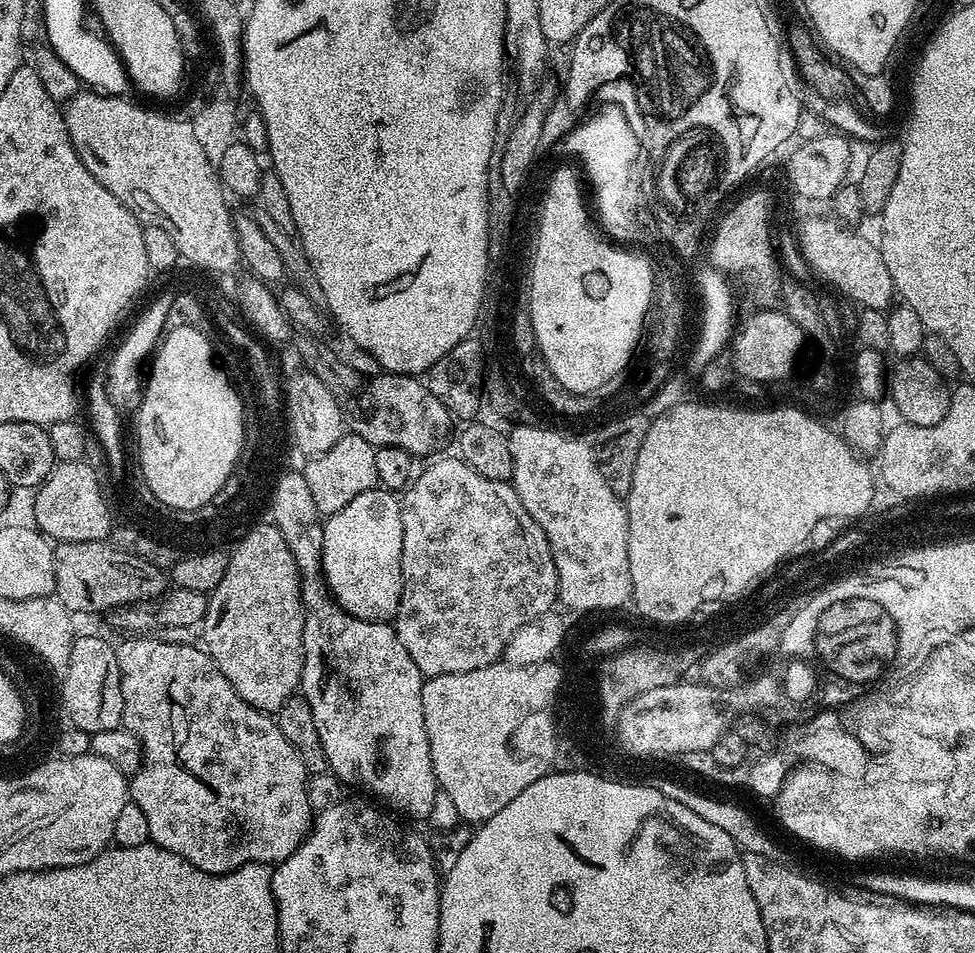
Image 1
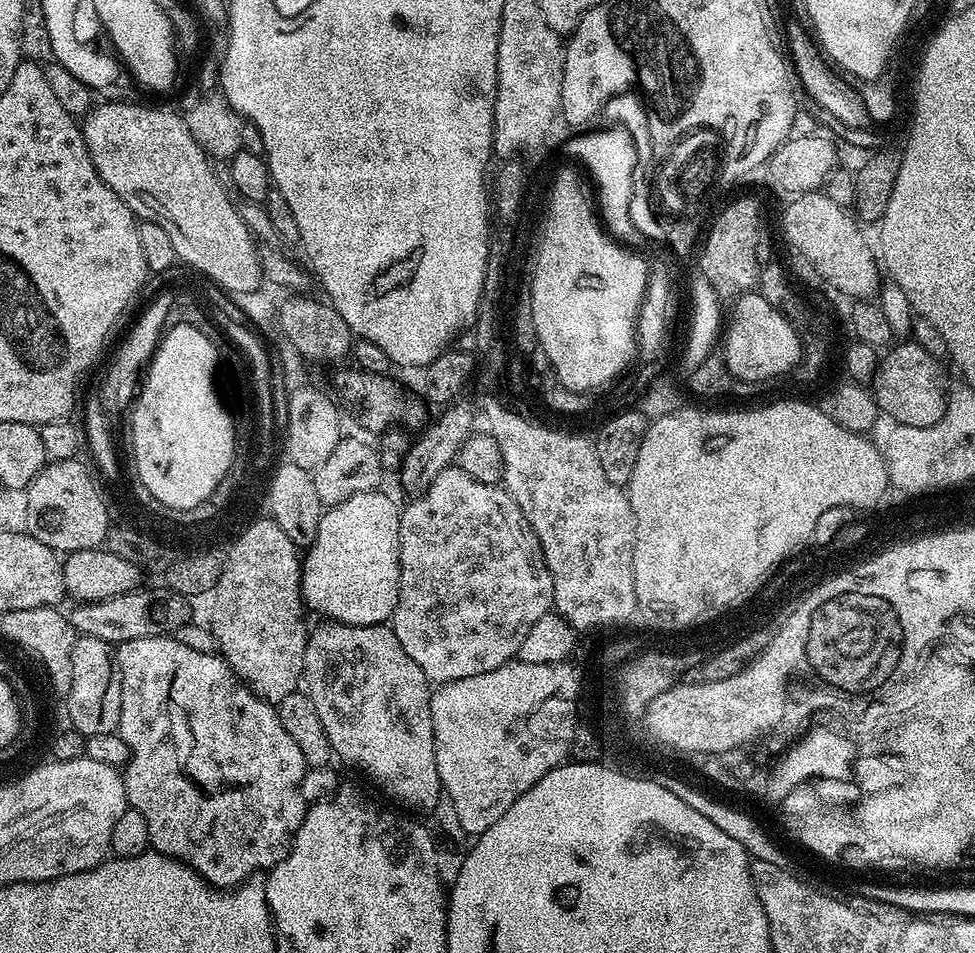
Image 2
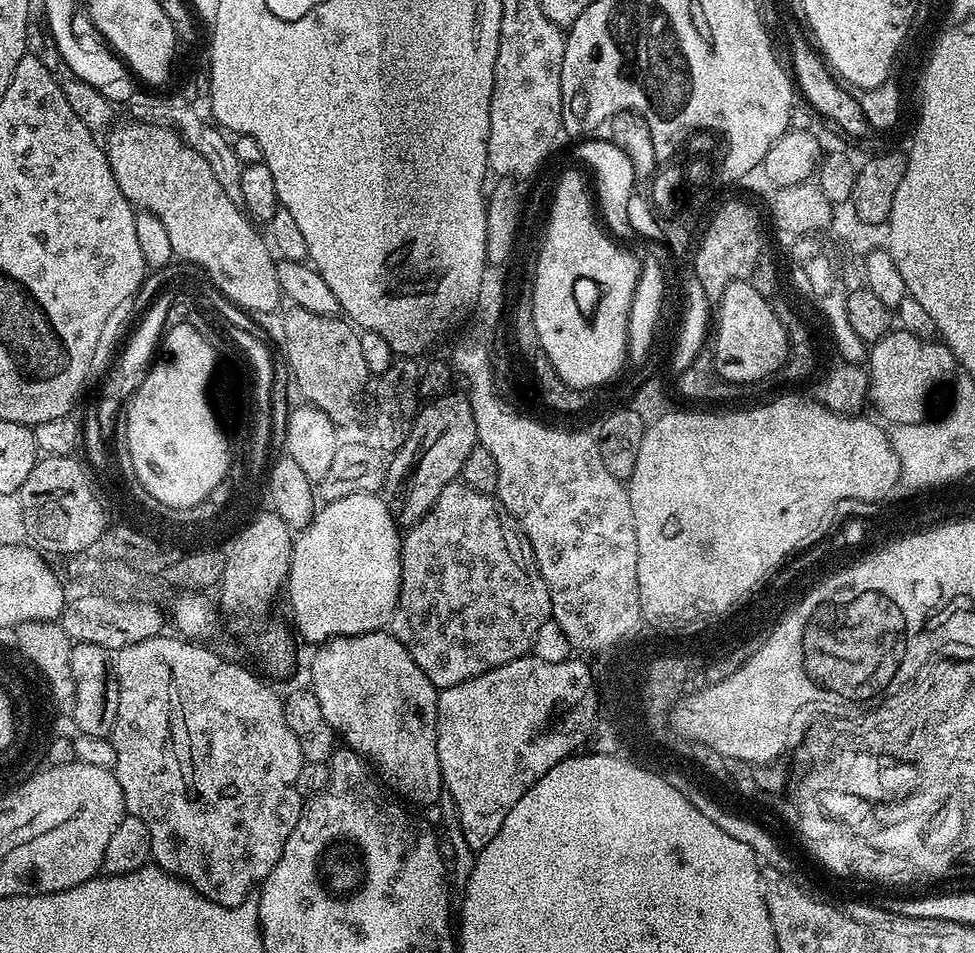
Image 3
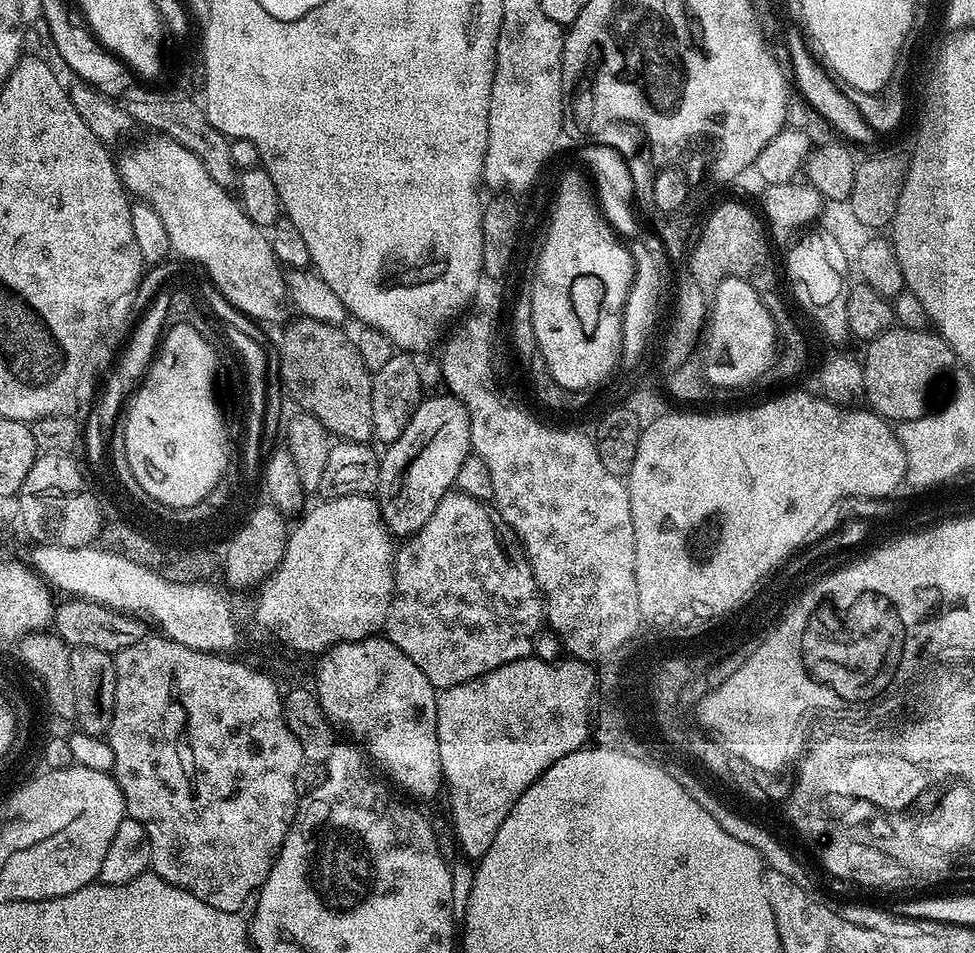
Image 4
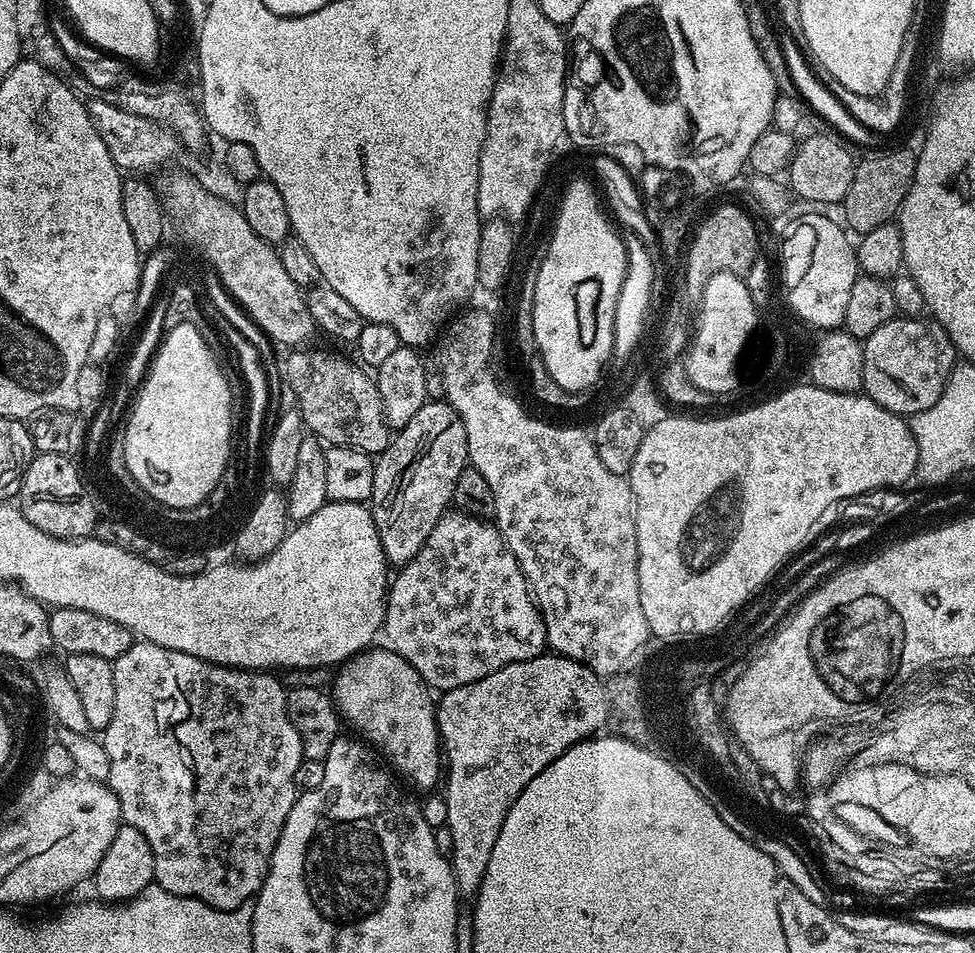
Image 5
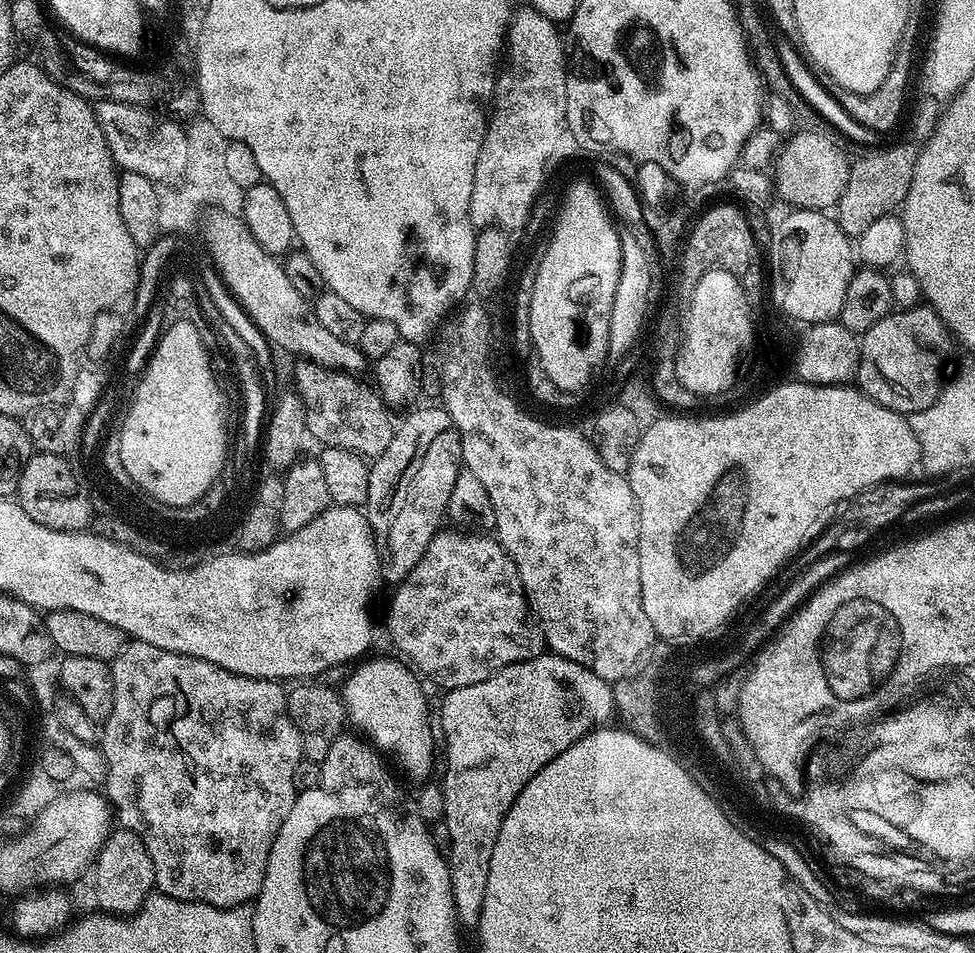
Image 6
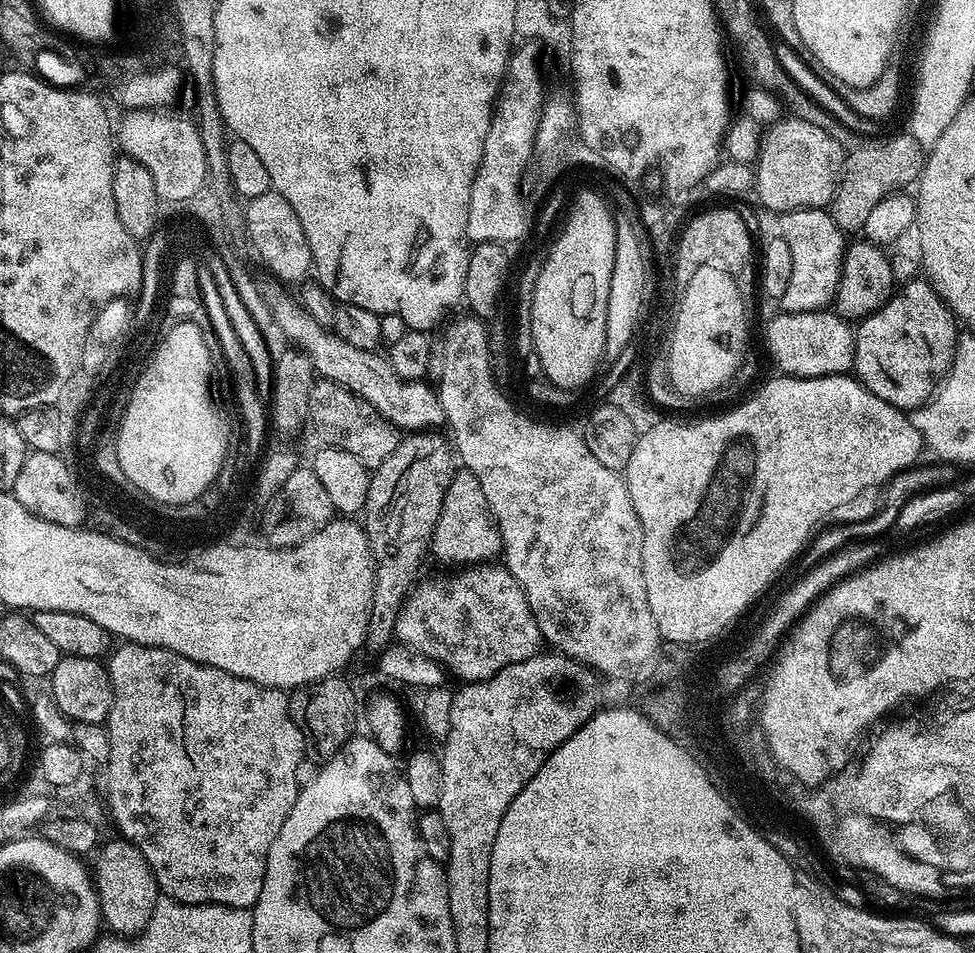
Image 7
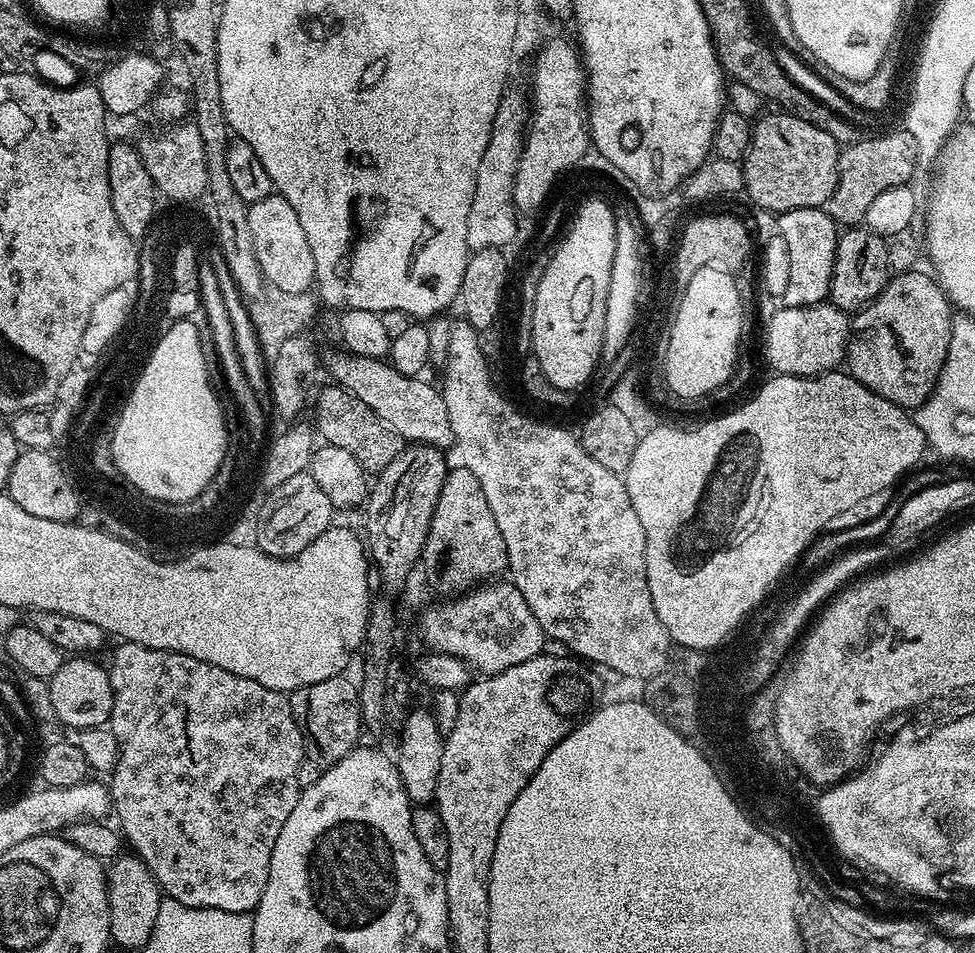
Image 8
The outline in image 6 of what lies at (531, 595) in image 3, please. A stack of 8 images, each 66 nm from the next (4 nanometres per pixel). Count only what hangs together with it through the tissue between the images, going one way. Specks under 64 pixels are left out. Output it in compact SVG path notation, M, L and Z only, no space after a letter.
M441 530L437 532L436 536L430 542L426 554L422 554L418 566L414 566L414 570L404 579L403 583L395 587L394 592L396 592L396 594L388 606L388 636L392 639L393 646L401 652L397 653L399 653L421 677L429 676L429 678L440 687L440 690L461 688L462 686L474 686L474 682L486 682L486 678L498 674L498 670L502 670L511 664L526 662L530 658L541 655L546 648L537 621L529 609L528 599L524 593L524 587L520 581L518 570L514 566L514 562L508 557L507 550L501 546L500 541L488 534L467 534L460 530L451 531L452 532Z

